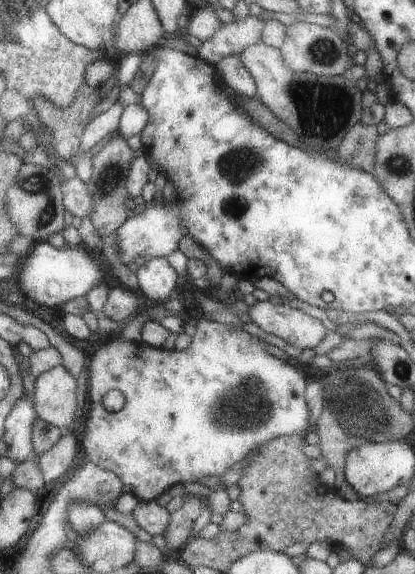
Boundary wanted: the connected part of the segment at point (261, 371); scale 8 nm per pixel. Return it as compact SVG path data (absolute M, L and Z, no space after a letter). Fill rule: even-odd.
M203 319L196 325L195 335L192 336L191 344L182 351L168 350L159 347L151 347L142 342L127 341L115 336L111 343L101 346L91 358L88 359L86 365L88 380L87 390L90 393L90 415L88 413L85 421L84 435L80 439L80 448L84 452L87 462L99 465L101 469L107 469L111 473L115 473L123 485L127 485L133 489L133 495L140 501L156 501L157 497L163 493L167 493L169 489L179 483L193 482L195 483L199 476L215 476L223 475L227 469L231 469L233 465L241 462L251 451L255 451L259 445L265 445L267 441L277 439L287 434L298 434L313 432L307 425L311 425L309 421L309 409L305 399L305 392L308 382L306 381L305 367L300 363L291 360L281 360L273 356L266 350L269 343L263 341L257 336L253 337L247 333L242 327L229 327L227 323L220 323L214 320ZM109 391L119 391L125 397L125 405L119 411L105 411L103 407L103 397Z

